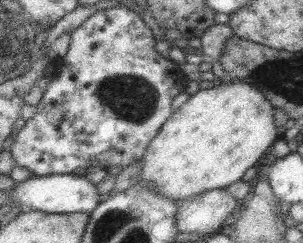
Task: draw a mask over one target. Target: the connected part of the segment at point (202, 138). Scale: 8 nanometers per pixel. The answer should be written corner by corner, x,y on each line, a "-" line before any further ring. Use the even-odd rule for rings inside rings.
237,79
231,83
220,83
211,89
198,90
172,113
147,144
145,153
140,157
143,164
139,169
139,182
147,186
151,182
157,194
177,202
211,189
226,189
238,181
247,169
257,166
281,136
273,123
274,109
259,89

